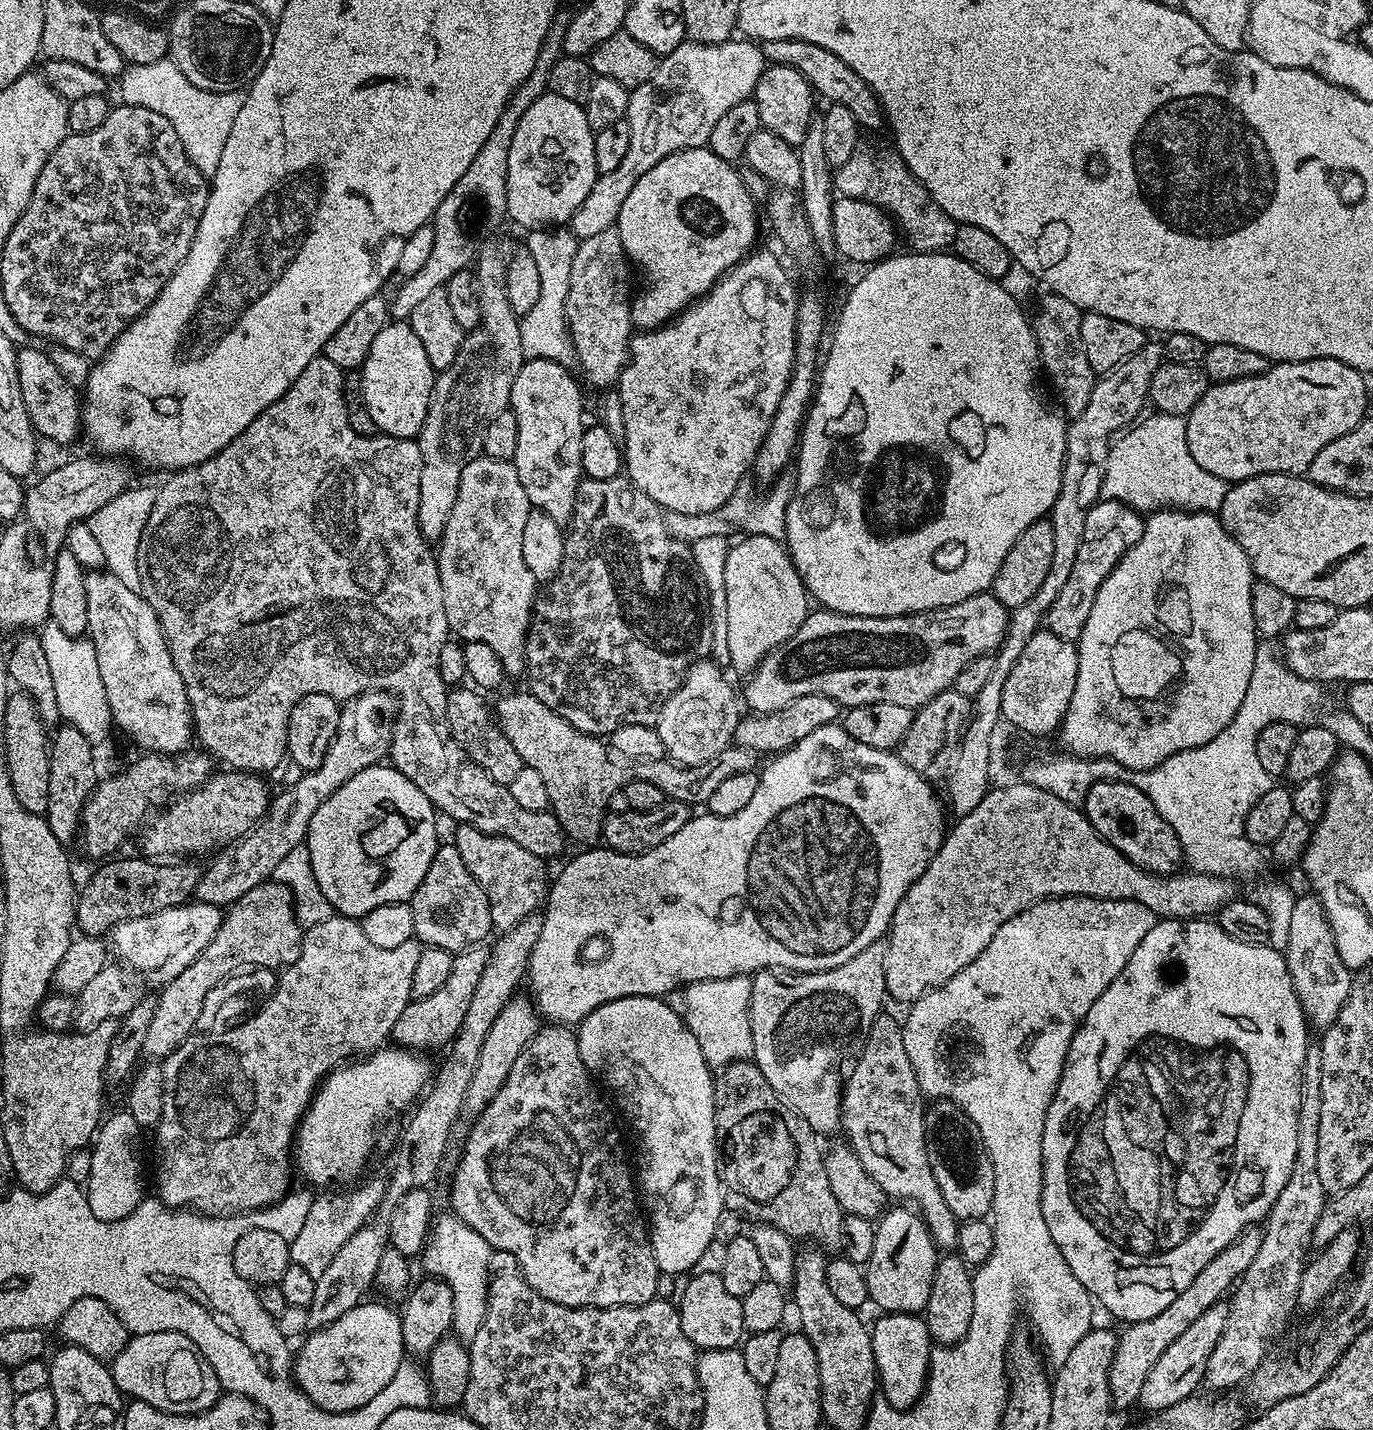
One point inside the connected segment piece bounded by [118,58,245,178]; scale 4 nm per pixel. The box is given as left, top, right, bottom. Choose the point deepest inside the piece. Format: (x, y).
(202, 119)

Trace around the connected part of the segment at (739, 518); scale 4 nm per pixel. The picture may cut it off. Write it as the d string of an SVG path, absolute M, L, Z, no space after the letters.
M781 475L767 489L768 496L756 497L747 483L742 482L736 487L736 492L718 506L718 510L710 510L710 514L678 514L677 512L667 513L668 533L674 538L691 542L698 538L710 538L711 536L735 537L737 534L751 534L753 536L765 536L783 541L786 530L786 510L792 502L794 491L794 480L791 475Z

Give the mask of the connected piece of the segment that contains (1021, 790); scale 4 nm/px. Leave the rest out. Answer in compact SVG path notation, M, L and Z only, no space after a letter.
M1025 782L1008 784L1005 788L993 787L970 814L959 817L956 825L947 829L938 854L926 866L926 870L906 890L902 902L894 910L892 925L886 933L888 953L886 970L886 993L903 1006L911 1006L918 998L935 988L941 988L958 970L970 966L986 946L990 938L998 934L1002 922L1010 922L1022 910L1039 900L1061 896L1089 896L1103 900L1133 900L1158 918L1165 920L1195 920L1219 913L1238 892L1227 876L1211 876L1195 870L1180 870L1175 874L1160 876L1148 872L1130 862L1090 822L1083 811L1068 805L1046 790Z

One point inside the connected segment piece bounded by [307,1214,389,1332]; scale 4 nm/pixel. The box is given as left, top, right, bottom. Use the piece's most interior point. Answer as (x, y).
(353, 1270)

